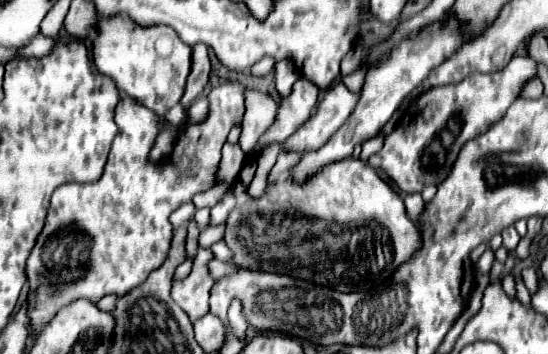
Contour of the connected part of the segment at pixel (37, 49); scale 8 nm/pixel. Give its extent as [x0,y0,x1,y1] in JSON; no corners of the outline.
[18,33,58,57]

